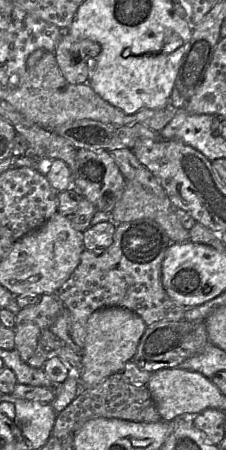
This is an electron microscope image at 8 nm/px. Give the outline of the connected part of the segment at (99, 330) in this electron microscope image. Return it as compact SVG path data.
M104 307L93 312L86 322L79 390L90 389L123 370L136 353L147 325L136 313L122 307Z

